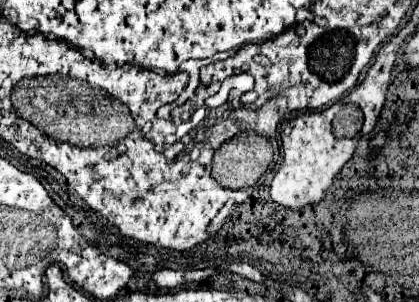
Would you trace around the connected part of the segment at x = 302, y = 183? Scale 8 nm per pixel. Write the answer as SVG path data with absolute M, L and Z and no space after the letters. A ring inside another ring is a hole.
M320 111L304 113L302 117L292 121L288 137L282 137L282 149L284 149L284 161L280 169L276 171L272 183L270 183L270 199L276 205L282 205L286 209L302 209L306 205L316 205L324 199L326 191L330 189L334 177L340 173L340 169L350 161L354 155L358 137L354 139L336 139L332 135L330 117L320 115Z

